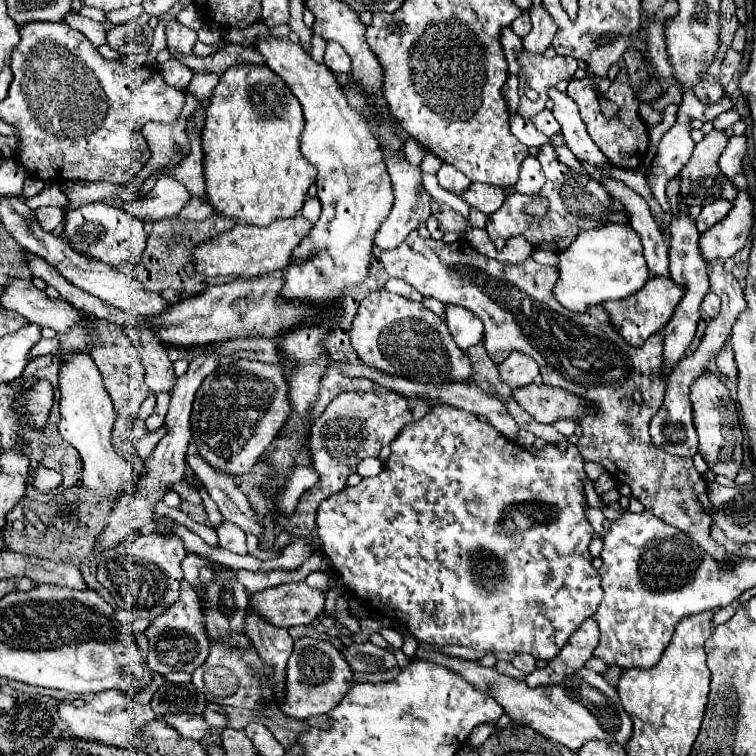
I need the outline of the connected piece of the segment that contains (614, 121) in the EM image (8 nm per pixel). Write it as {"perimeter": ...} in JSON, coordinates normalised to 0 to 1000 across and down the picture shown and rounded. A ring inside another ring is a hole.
{"perimeter":[[[823,91],[815,99],[815,104],[810,107],[810,115],[802,123],[791,123],[778,107],[757,104],[751,112],[751,126],[765,136],[770,160],[778,171],[778,179],[783,181],[783,187],[788,189],[794,200],[802,202],[804,213],[812,221],[841,224],[852,213],[852,205],[854,205],[854,197],[857,197],[857,168],[847,157],[847,149],[844,149],[847,134],[839,128],[839,120],[836,120],[831,102],[828,102],[828,91]],[[794,131],[804,131],[804,134],[815,136],[817,149],[810,152],[810,155],[802,155],[794,147]]]}

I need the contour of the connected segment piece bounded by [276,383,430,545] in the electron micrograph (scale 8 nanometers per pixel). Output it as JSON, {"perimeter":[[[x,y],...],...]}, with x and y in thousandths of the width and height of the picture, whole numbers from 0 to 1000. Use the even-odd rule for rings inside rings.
{"perimeter":[[[495,507],[492,517],[455,517],[444,528],[439,528],[423,554],[413,560],[413,578],[407,583],[413,612],[423,626],[423,636],[399,655],[386,687],[365,687],[373,702],[381,702],[389,713],[415,710],[423,721],[418,708],[418,673],[423,663],[434,660],[444,649],[452,649],[452,644],[458,644],[458,634],[471,626],[471,615],[479,607],[500,604],[503,594],[513,589],[534,562],[558,554],[566,544],[569,530],[563,525],[537,525],[513,512],[503,512],[503,507]]]}

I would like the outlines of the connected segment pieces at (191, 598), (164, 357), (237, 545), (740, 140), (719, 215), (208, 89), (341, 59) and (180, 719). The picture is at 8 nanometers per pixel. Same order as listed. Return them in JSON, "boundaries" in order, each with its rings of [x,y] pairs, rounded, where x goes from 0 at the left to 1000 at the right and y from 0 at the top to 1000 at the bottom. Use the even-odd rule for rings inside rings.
{"boundaries":[[[[243,766],[238,769],[238,792],[217,808],[217,813],[206,816],[198,829],[190,835],[198,851],[196,861],[196,882],[204,890],[220,893],[220,890],[257,890],[275,869],[275,840],[270,832],[270,816],[267,816],[267,798],[257,782],[257,776]]],[[[180,427],[180,430],[161,430],[164,440],[175,448],[185,478],[193,488],[193,509],[206,517],[228,517],[233,507],[233,496],[228,488],[228,478],[222,475],[222,467],[217,464],[214,454],[206,448],[196,427]]],[[[294,689],[288,697],[283,697],[286,705],[288,705],[288,716],[291,716],[291,724],[294,726],[302,726],[307,731],[315,731],[315,734],[325,734],[325,705],[312,697],[310,692],[302,692],[302,689]]],[[[966,181],[958,202],[950,210],[952,226],[968,239],[968,245],[981,253],[987,250],[987,234],[981,229],[981,210],[987,205],[987,181]]],[[[958,263],[944,266],[944,269],[934,271],[934,274],[929,274],[929,279],[926,279],[926,284],[923,284],[923,292],[921,292],[923,306],[929,308],[929,306],[934,306],[937,300],[947,298],[952,290],[958,290],[958,287],[963,284],[966,276],[968,276],[968,269],[966,269],[966,266],[958,266]]],[[[257,97],[249,120],[257,126],[257,131],[265,136],[262,144],[267,144],[267,134],[275,134],[280,128],[280,120],[286,118],[291,107],[288,97]]],[[[434,54],[429,83],[447,99],[447,97],[463,97],[463,75],[460,70],[442,54]]],[[[241,943],[241,946],[220,946],[217,954],[222,959],[228,959],[230,964],[238,967],[238,972],[249,975],[249,978],[270,978],[270,972],[275,972],[275,956],[270,951],[270,946],[249,946],[249,943]]]]}

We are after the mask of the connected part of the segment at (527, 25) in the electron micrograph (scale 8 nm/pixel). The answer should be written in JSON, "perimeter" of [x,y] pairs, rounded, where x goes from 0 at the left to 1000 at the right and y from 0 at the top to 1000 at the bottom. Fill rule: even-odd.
{"perimeter":[[[693,17],[690,22],[685,22],[685,25],[677,30],[677,41],[680,41],[685,49],[698,46],[701,38],[704,38],[704,30],[701,30],[701,20],[698,20],[698,17]]]}

